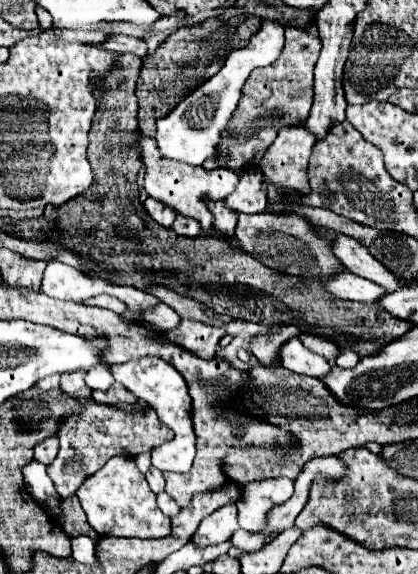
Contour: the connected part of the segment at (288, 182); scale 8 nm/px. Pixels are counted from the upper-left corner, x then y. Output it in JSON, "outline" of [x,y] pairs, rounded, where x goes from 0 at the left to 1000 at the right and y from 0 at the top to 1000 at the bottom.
{"outline":[[[701,220],[701,223],[672,223],[663,244],[648,251],[648,258],[634,265],[624,279],[624,296],[639,314],[639,345],[644,345],[644,369],[658,373],[696,373],[691,366],[691,341],[677,331],[696,331],[715,341],[730,341],[744,328],[734,321],[734,286],[744,272],[744,258],[754,251],[754,237],[730,226],[730,220]]]}

